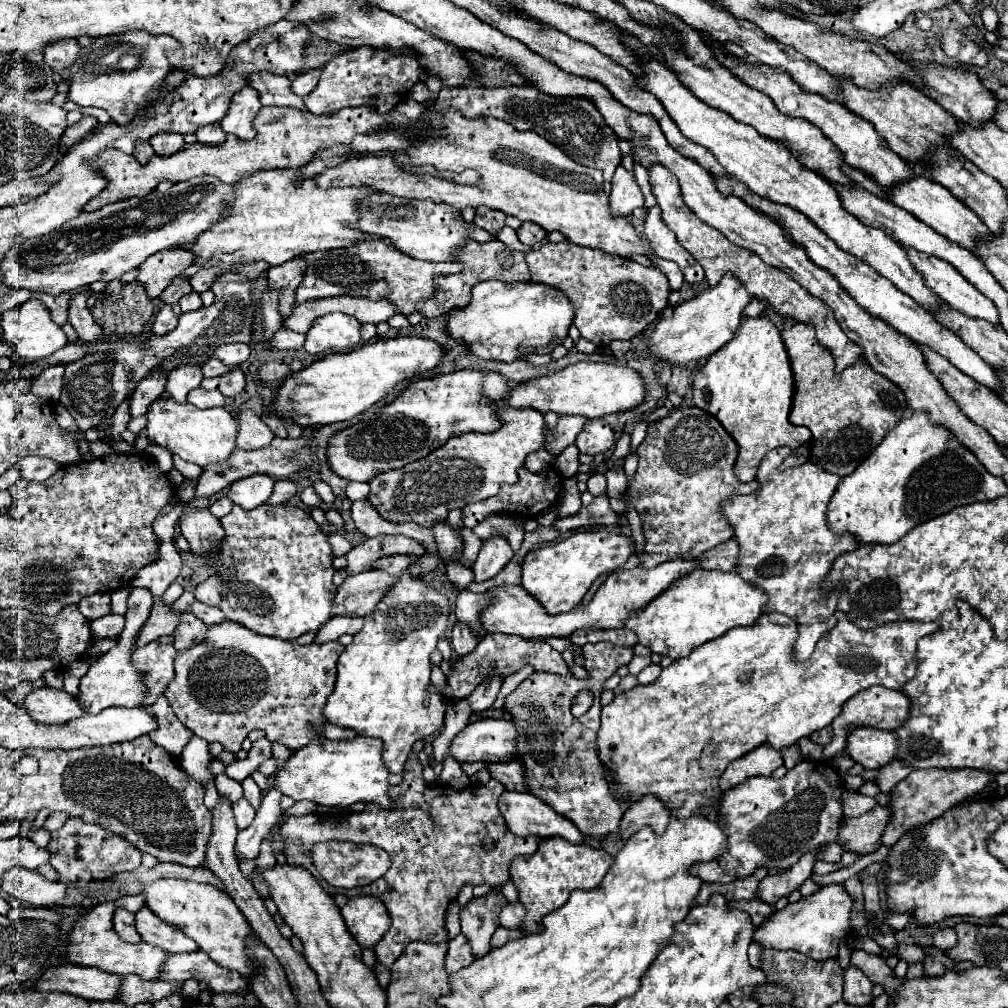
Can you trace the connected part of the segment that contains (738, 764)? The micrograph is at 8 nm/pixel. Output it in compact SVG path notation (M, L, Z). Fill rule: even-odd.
M766 744L748 752L740 760L728 764L724 774L720 776L720 790L730 790L746 778L754 776L770 776L776 768L782 766L782 756L778 750L768 748Z

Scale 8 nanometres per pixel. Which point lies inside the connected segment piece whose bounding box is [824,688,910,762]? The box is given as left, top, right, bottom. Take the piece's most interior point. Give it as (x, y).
(881, 708)

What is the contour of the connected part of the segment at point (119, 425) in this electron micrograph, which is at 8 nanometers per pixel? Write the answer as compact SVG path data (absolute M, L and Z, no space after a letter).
M128 396L128 398L116 408L116 412L114 412L114 416L112 416L112 432L108 432L108 434L114 436L114 432L116 432L116 434L124 432L130 420L132 420L132 416L130 416L130 396Z

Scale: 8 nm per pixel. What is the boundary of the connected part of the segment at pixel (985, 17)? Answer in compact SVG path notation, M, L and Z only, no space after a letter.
M984 8L984 12L982 12L982 24L984 24L986 30L996 32L996 26L998 26L998 14L996 14L992 8Z

